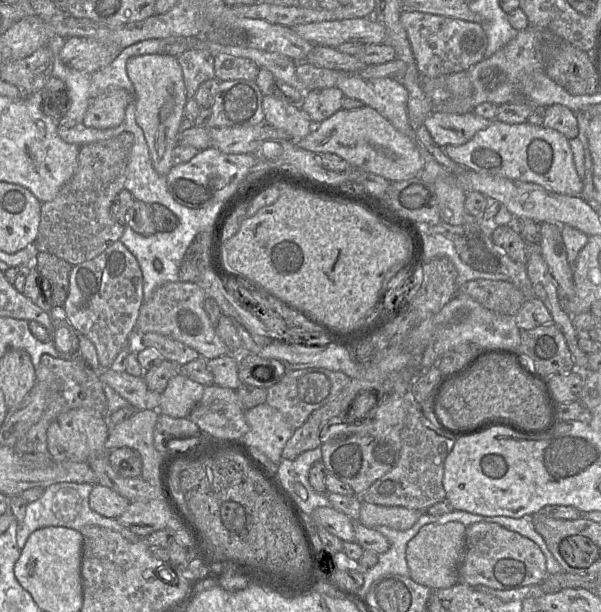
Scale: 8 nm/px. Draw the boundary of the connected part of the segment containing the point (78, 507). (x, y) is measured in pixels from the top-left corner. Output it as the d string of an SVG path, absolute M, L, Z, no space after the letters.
M60 482L45 488L43 495L26 506L25 517L18 524L17 546L20 550L25 546L28 537L37 529L59 526L80 531L84 526L99 526L120 533L130 542L137 542L140 537L121 526L117 519L104 517L94 512L89 506L89 495L93 489L90 483Z

